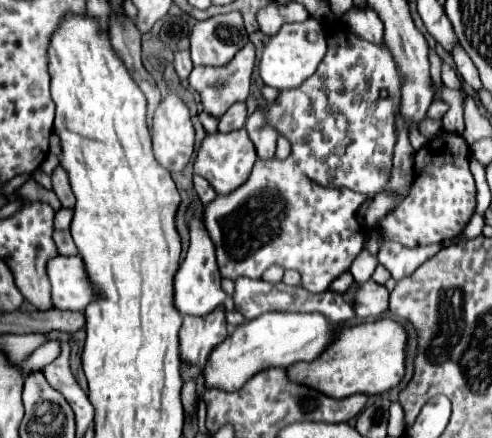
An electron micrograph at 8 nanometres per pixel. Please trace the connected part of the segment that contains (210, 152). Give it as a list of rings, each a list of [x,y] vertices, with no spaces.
[[[245,128],[227,132],[227,134],[215,132],[203,140],[203,144],[197,152],[195,174],[203,176],[217,190],[217,194],[227,194],[227,192],[235,190],[237,186],[241,186],[249,178],[251,166],[255,164],[255,160],[257,160],[257,152],[255,152],[255,146]]]

